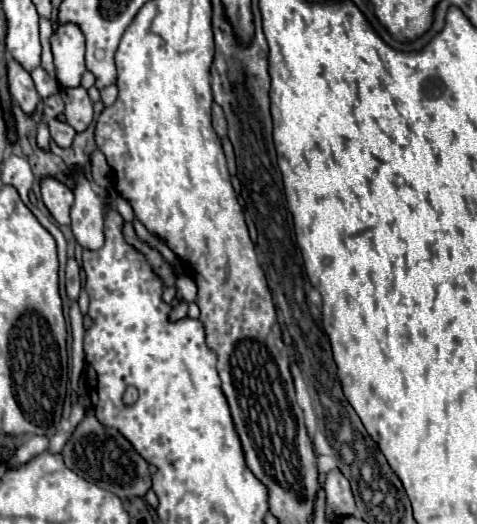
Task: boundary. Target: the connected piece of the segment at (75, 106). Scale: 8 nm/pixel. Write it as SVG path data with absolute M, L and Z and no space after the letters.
M60 88L60 96L66 104L66 110L64 110L66 122L76 132L84 132L94 118L92 100L88 98L86 88Z

